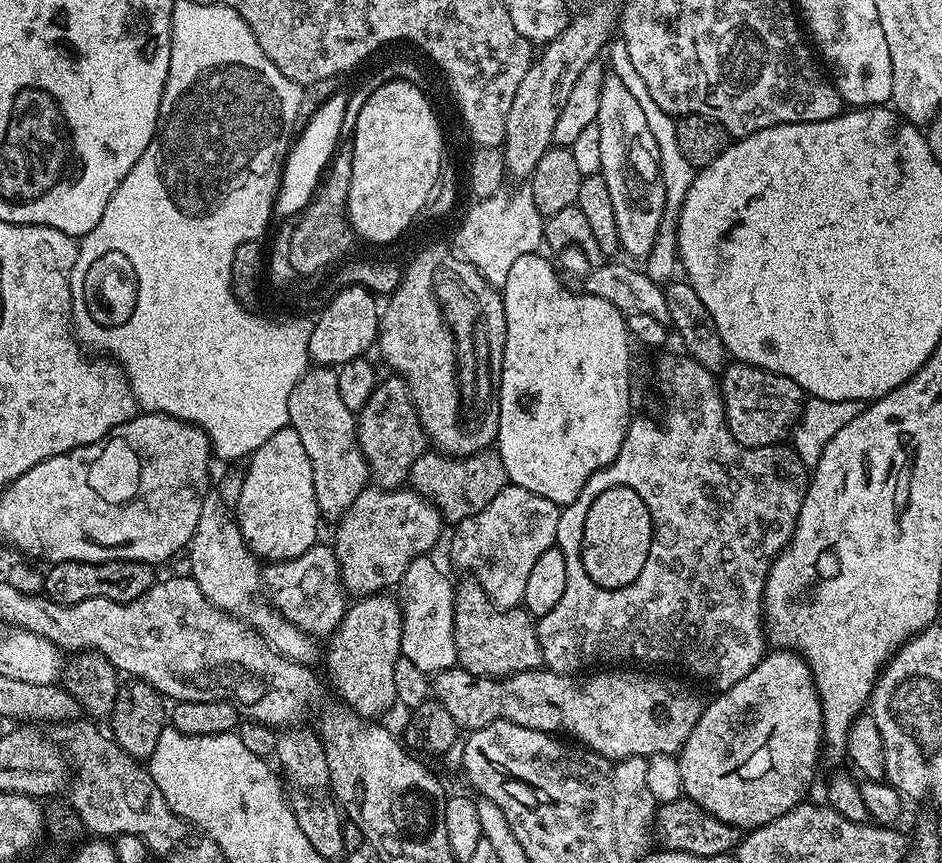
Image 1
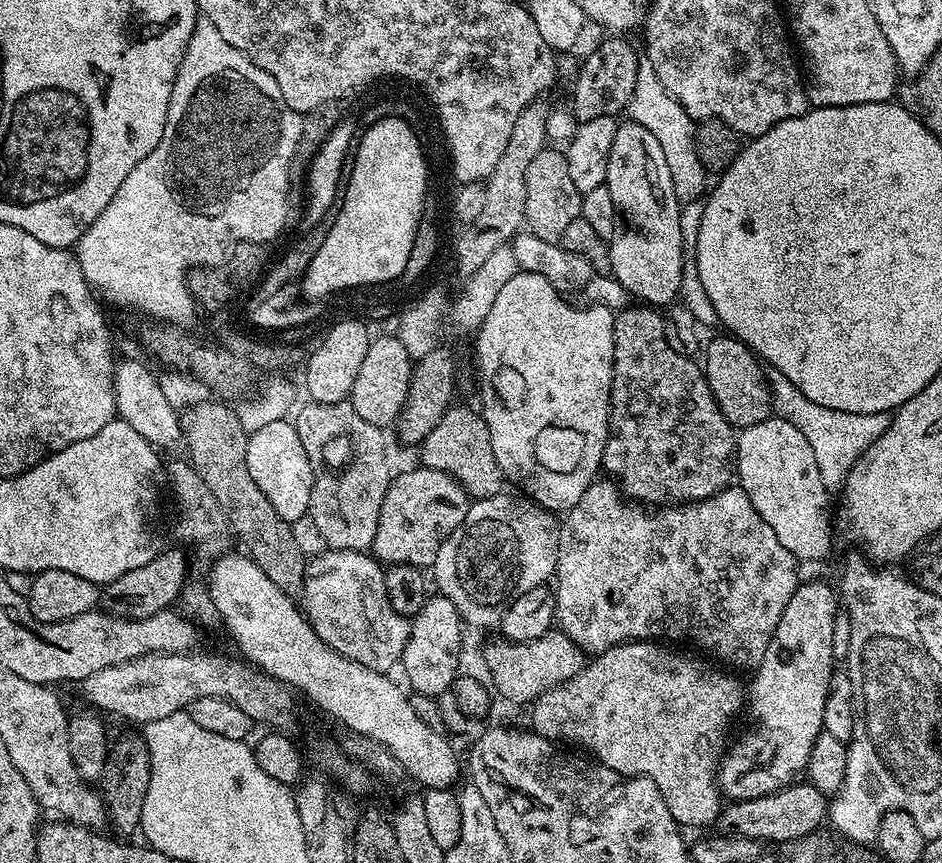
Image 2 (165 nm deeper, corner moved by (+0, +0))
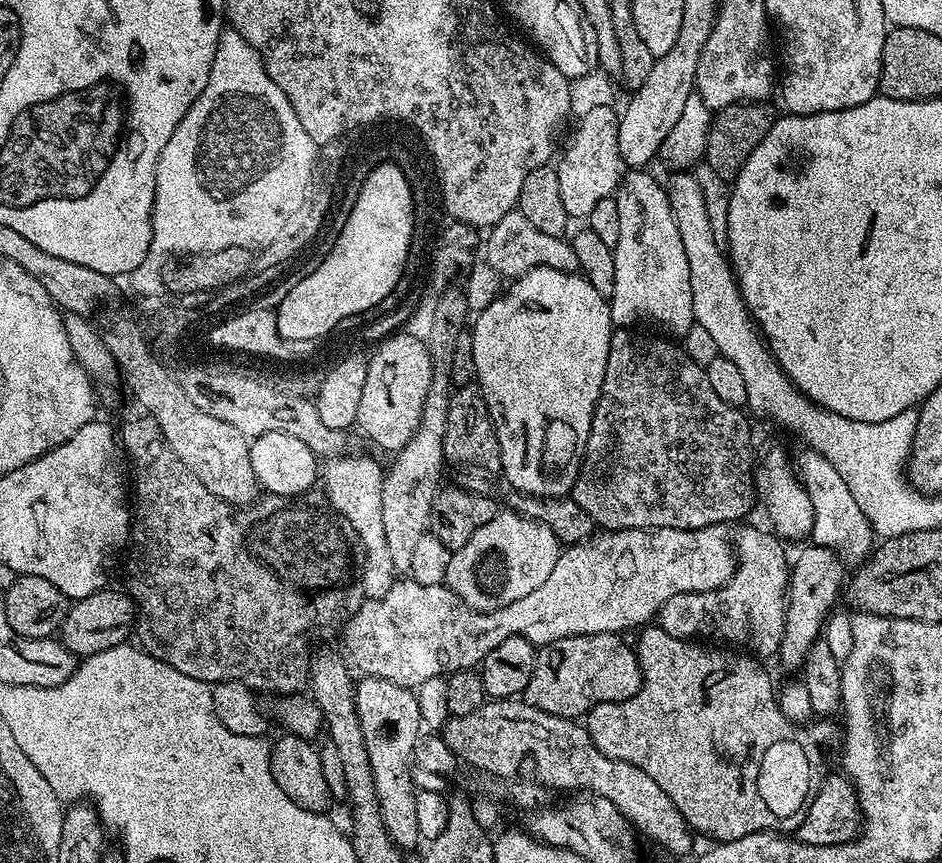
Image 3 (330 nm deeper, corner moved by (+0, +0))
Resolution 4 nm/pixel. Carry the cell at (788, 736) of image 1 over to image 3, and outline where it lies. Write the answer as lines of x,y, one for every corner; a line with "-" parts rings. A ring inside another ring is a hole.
807,546
800,552
800,557
795,557
790,568
788,581
788,609
784,619
784,633
778,653
781,660
788,668
803,669
808,662
812,647
821,639
820,631
824,628
824,619
828,611
836,604
836,599
841,599
842,589
846,584
846,565
837,552
830,548

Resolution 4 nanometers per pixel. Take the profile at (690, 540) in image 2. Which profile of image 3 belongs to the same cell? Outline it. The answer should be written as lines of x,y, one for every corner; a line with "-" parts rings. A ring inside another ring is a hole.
744,528
740,533
737,531
734,536
736,573
721,588
716,588
712,592
687,592
672,596
660,608
658,626
666,630
666,634
679,640
699,638
704,642
723,642
725,645
735,646
756,658
775,657
780,650
784,619
788,609
790,556
788,560
783,546
785,547
780,536
768,530
763,532
760,528

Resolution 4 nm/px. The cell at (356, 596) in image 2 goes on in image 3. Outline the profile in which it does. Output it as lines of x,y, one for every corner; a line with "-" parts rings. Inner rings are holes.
711,524
705,528
695,528
694,530
678,530
677,528
627,528
626,530
604,530
599,534
593,534
588,539
583,540
580,544
569,544
561,551
558,563
554,566
554,570
546,578
546,582
542,582
542,586
538,586
538,590
534,590
531,594
526,594
526,598
518,598
518,602
510,602
510,606
502,606
502,610
494,610
493,612
479,612
470,606
466,606
466,602
462,602
462,598
458,598
458,594
454,594
444,584
438,586
422,586
411,578
397,579
390,586
388,593
381,600
363,601
364,605
353,614
343,625
344,628
344,644
348,647
347,655
352,655
351,663
361,668
364,676
377,676
386,682
394,682
403,688
411,688
413,690
422,682
426,682
435,676
444,676
464,669
475,669
483,664
486,654
490,654
490,650
494,650
494,646
498,646
502,642
506,642
506,638
511,636
521,636
526,638
532,644
537,646
547,646
558,642
562,638
570,638
571,636
593,636
594,634
602,634
610,632
613,634
624,634
627,628
639,629
641,626
647,625
648,620
659,613
660,608
672,596
678,594
686,594
687,592
712,592
716,588
721,588
730,577
736,573
736,554
734,551
734,536
730,531
729,525

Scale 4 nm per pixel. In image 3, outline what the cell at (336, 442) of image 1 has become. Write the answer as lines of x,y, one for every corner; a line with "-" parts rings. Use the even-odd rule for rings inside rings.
341,454
329,459
322,468
322,491
341,521
360,539
364,547
364,569
360,572
360,584
369,600
381,600
397,579
390,550
386,550
386,529
382,527
382,482
385,469
372,456
348,456

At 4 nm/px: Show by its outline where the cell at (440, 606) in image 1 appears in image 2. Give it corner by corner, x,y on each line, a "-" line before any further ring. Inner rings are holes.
436,594
425,600
422,610
411,621
402,657
402,669
409,684
407,687
413,693
437,698
451,689
452,681
460,672
461,627
460,615
450,598

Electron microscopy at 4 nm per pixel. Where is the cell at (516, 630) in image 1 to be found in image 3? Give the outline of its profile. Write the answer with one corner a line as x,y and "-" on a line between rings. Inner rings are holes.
603,632
593,636
571,636
558,642
541,647
536,653
536,669
522,694
522,699
530,706
546,714
569,718
587,717
588,711
602,702
622,702
638,694
644,676
640,672
640,663
635,647
627,644
619,635

